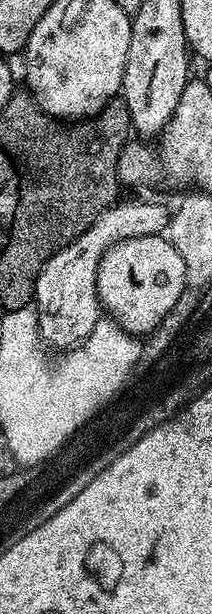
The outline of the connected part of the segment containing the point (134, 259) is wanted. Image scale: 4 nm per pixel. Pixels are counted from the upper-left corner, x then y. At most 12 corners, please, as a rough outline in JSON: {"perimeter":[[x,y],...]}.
{"perimeter":[[161,234],[113,244],[97,269],[102,309],[152,333],[187,266]]}

